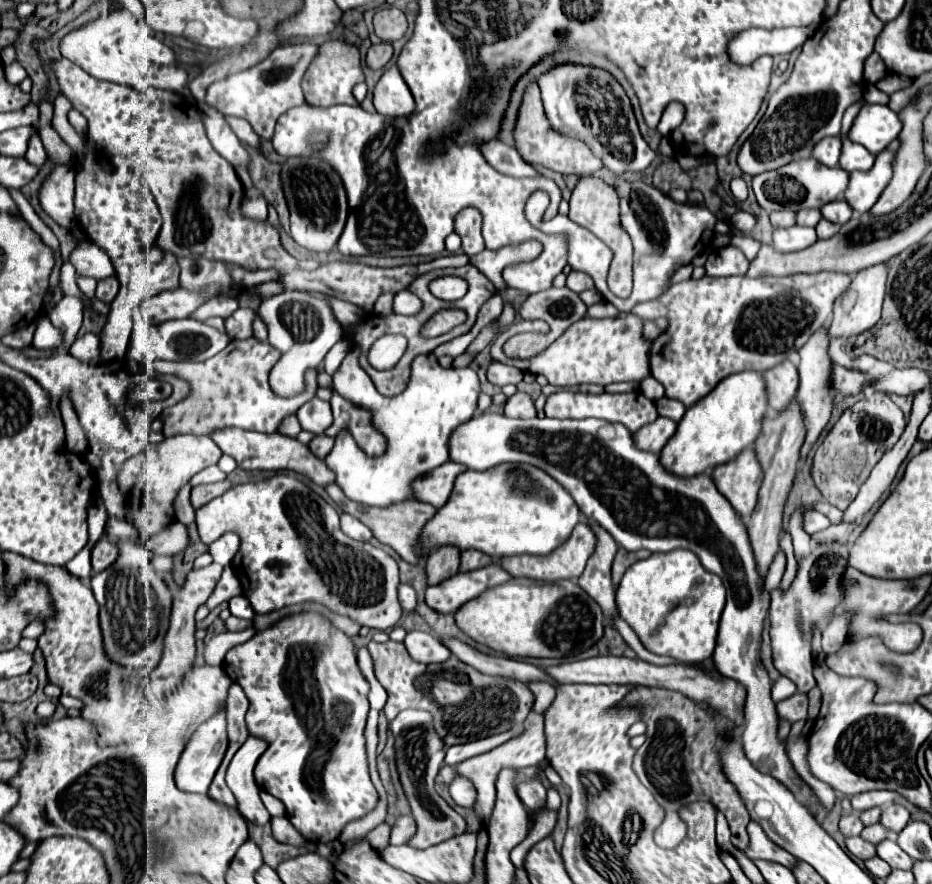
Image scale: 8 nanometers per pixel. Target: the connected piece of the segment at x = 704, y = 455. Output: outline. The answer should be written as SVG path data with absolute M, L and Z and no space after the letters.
M744 370L724 378L708 396L686 410L678 422L678 430L662 448L660 458L664 466L678 476L694 476L708 472L724 462L734 460L744 448L756 442L762 422L768 412L768 394L762 372Z

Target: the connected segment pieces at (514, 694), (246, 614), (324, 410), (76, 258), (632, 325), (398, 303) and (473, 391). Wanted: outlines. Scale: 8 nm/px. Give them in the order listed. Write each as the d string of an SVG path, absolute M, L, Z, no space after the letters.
M370 642L368 652L372 656L374 674L388 692L383 712L390 722L397 715L399 706L426 710L432 714L436 734L446 746L480 740L504 730L520 730L524 718L534 706L534 694L526 684L512 678L494 678L480 674L472 666L460 662L456 656L442 664L420 664L410 658L400 642Z
M236 596L236 598L230 600L230 612L232 612L232 616L244 618L244 620L254 618L254 610L252 610L252 606L248 604L248 600L244 596Z
M312 398L310 402L306 402L298 412L296 412L300 426L308 432L314 434L322 434L330 424L332 424L332 410L330 404L318 398Z
M88 238L76 244L76 248L70 252L70 262L80 276L92 276L100 280L114 274L114 266L110 264L108 254L98 244L92 244L92 240Z
M624 314L624 318L602 318L602 320L594 320L592 324L588 318L578 320L576 324L572 324L558 340L556 344L548 346L544 352L540 352L538 356L530 358L530 360L510 360L506 358L506 354L502 352L504 342L514 336L514 334L522 334L522 332L532 332L532 322L516 322L512 326L508 326L504 332L498 334L490 354L494 360L508 364L508 366L516 366L522 372L530 372L530 374L542 374L546 376L548 384L552 386L574 386L574 384L612 384L612 382L626 382L626 380L634 380L640 382L646 376L650 376L650 364L648 364L648 350L650 350L650 342L644 340L642 336L642 320L636 318L634 314Z
M400 290L400 292L394 296L392 310L394 310L396 314L416 314L420 308L422 308L420 298L416 298L410 290Z
M350 350L336 370L334 388L346 400L372 410L380 432L388 440L388 450L380 458L368 458L358 448L352 434L342 430L336 436L332 452L326 456L326 464L336 474L336 484L350 500L380 508L412 500L412 482L450 460L450 434L474 416L480 394L478 374L472 368L442 368L434 354L422 354L412 360L412 378L406 390L392 398L380 396L370 376L358 364L358 350Z

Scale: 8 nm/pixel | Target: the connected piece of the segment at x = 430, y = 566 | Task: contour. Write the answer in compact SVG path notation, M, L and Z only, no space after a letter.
M438 546L426 562L428 584L440 584L446 578L454 576L460 568L460 548L456 546Z

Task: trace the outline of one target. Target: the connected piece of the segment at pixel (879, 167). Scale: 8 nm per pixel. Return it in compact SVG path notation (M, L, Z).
M882 150L876 156L874 168L870 168L868 172L856 170L850 174L850 184L844 198L856 212L868 212L876 204L882 190L892 180L892 162L894 152Z

